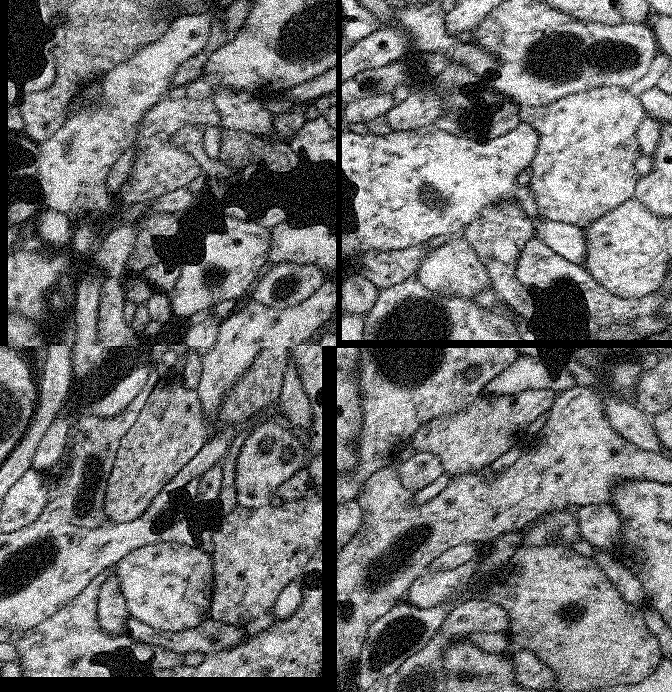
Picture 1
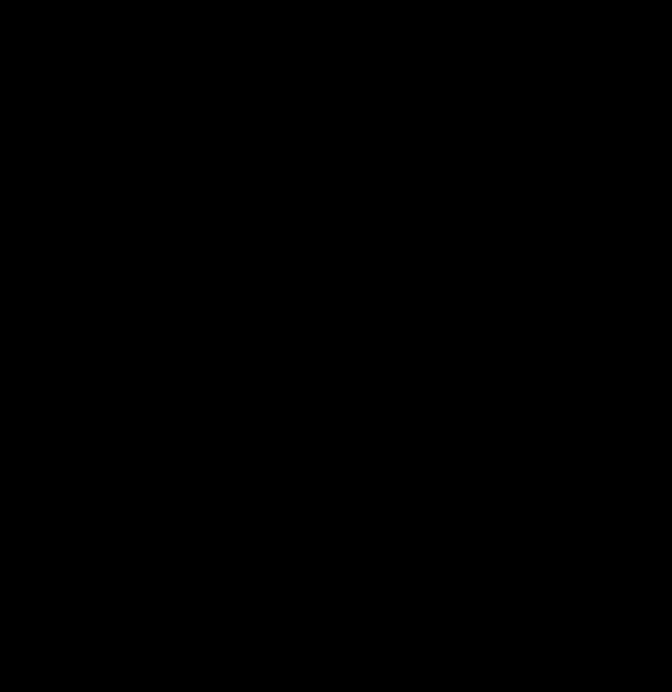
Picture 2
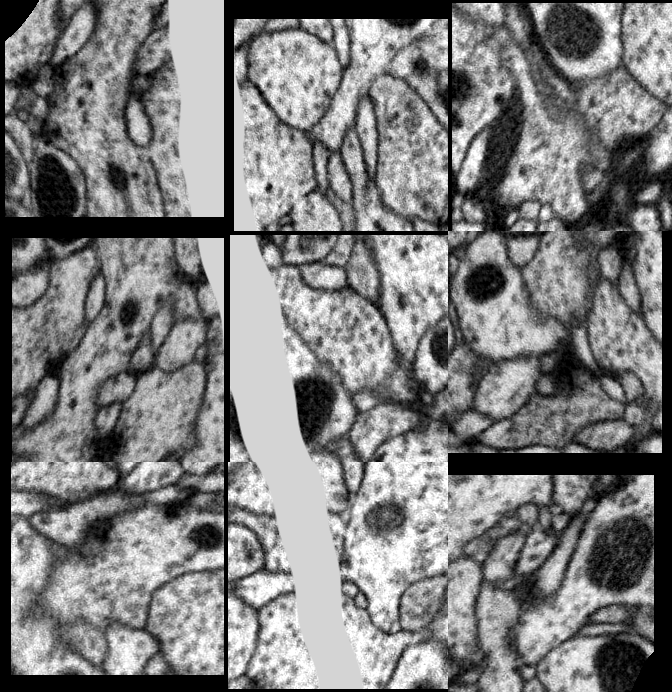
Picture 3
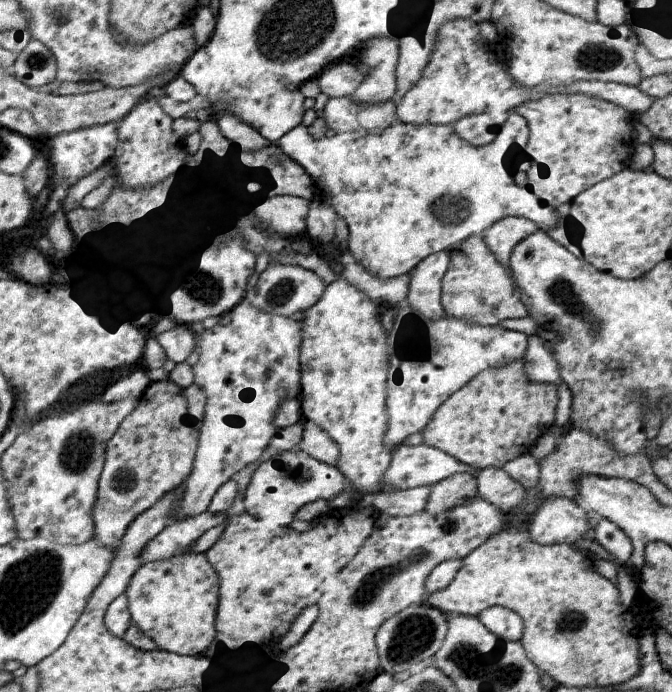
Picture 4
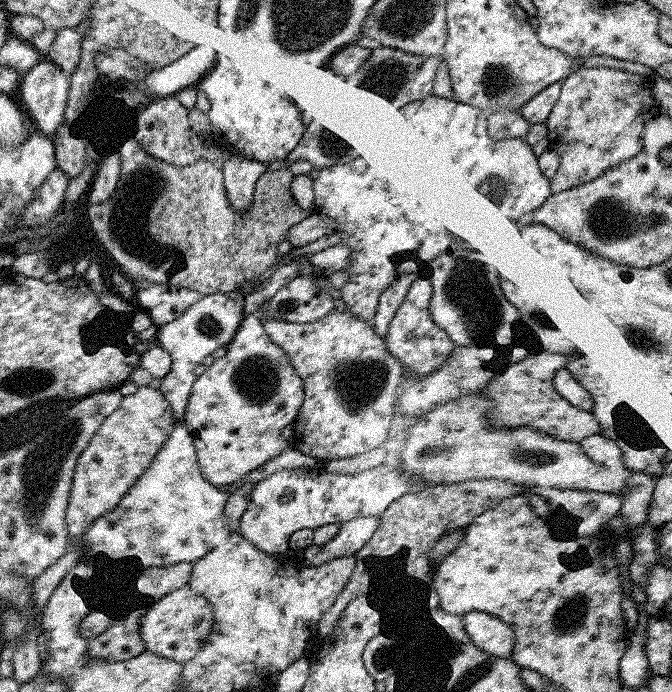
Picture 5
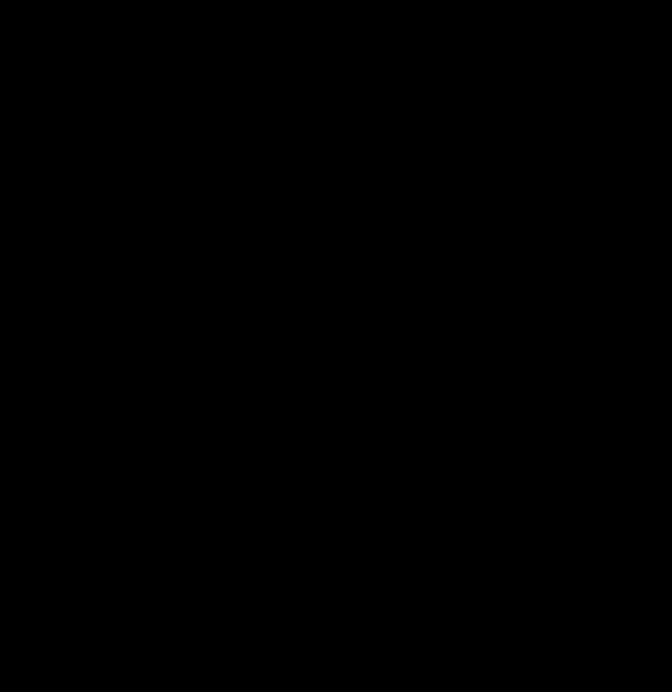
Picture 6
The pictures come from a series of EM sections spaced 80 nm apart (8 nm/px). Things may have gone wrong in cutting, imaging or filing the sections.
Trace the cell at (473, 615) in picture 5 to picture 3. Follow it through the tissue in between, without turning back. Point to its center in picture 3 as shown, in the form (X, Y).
(23, 289)

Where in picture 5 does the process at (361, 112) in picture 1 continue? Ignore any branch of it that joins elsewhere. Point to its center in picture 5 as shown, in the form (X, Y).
(413, 16)

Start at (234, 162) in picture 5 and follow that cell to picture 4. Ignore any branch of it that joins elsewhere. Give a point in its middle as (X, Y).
(245, 137)

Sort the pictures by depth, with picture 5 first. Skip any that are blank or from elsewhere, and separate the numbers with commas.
5, 4, 3, 1

